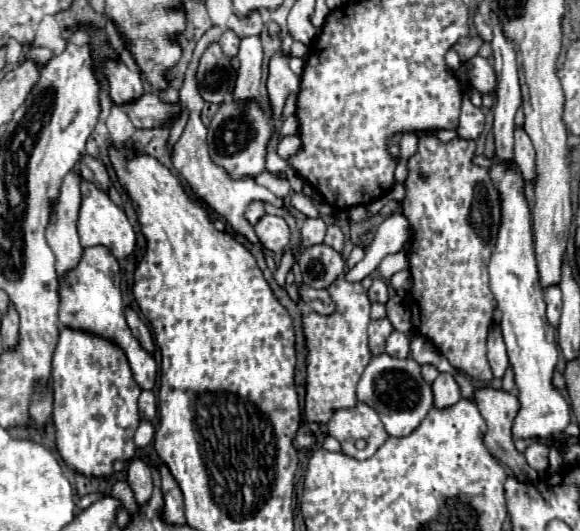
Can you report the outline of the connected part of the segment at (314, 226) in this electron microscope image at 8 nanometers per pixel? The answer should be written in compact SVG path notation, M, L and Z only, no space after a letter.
M307 217L303 221L303 225L301 225L301 241L303 241L303 247L321 243L323 237L325 237L325 229L327 229L327 225L325 225L325 221L321 217L317 217L317 219Z

